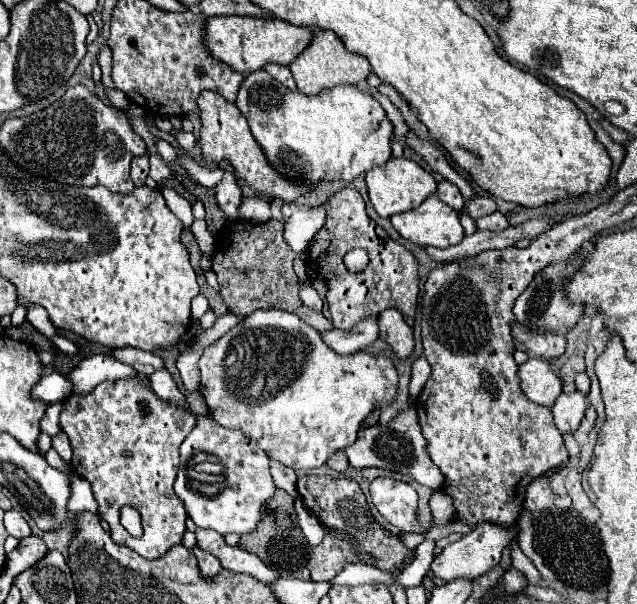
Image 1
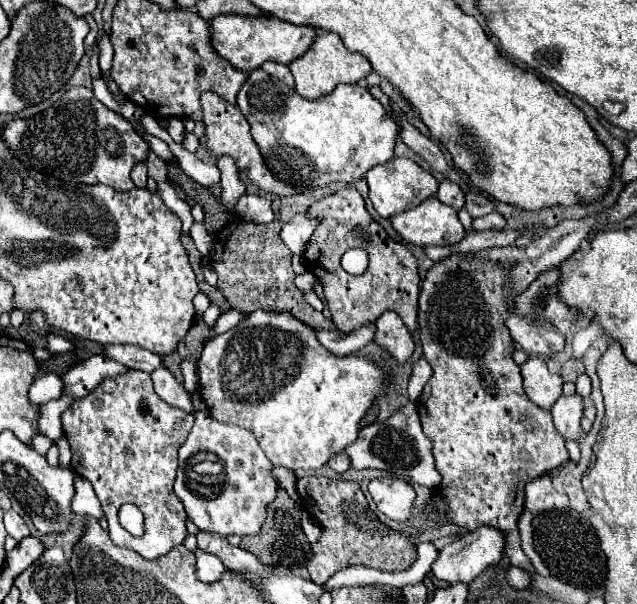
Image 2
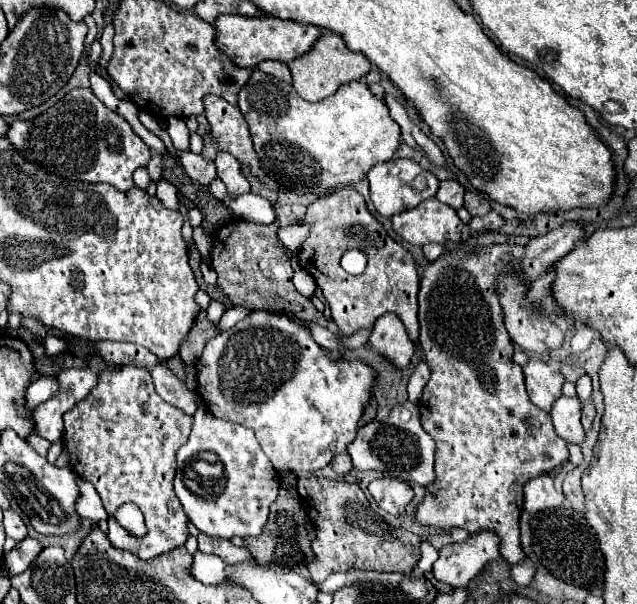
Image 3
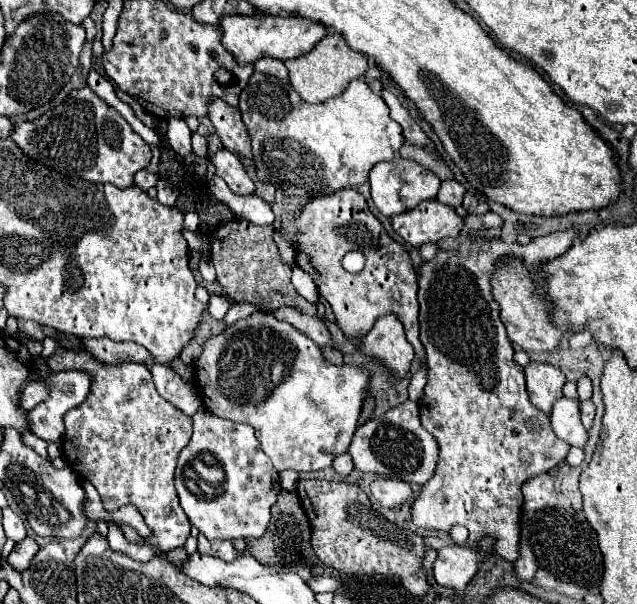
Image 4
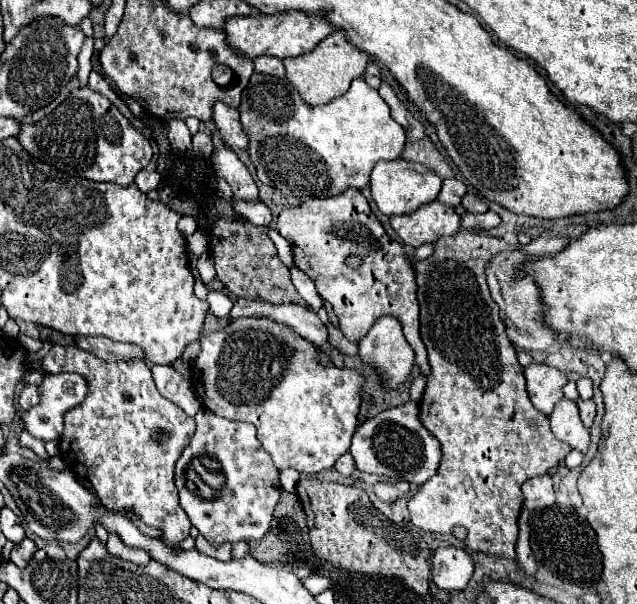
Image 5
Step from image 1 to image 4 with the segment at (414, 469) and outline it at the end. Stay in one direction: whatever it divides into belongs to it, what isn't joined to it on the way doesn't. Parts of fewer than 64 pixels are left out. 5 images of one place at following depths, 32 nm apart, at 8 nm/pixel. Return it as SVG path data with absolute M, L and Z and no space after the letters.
M410 400L396 408L390 408L380 418L372 418L366 424L358 426L348 452L354 458L356 470L414 482L420 486L434 476L438 464L438 442L430 432L424 430L418 416L418 404Z

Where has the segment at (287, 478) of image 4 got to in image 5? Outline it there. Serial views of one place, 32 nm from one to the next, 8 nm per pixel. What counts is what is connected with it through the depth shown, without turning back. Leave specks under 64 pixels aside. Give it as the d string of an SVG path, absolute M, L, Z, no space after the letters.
M286 468L286 470L280 470L280 484L286 492L292 492L298 484L298 472L294 468Z

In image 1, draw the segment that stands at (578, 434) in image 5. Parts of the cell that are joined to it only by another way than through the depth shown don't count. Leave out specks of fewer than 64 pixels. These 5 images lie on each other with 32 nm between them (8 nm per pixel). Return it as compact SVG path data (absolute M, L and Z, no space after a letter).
M572 392L572 394L560 394L556 404L552 406L554 414L554 424L562 434L576 434L580 428L580 422L584 418L584 408L586 408L586 396L582 392Z

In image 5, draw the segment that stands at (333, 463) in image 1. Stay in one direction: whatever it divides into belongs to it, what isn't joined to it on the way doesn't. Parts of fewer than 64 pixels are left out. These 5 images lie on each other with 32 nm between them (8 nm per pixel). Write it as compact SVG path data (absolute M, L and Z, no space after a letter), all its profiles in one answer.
M346 452L344 456L340 456L334 468L336 468L342 476L350 476L350 474L354 472L354 468L356 468L356 466L354 466L354 458L352 458L352 454Z

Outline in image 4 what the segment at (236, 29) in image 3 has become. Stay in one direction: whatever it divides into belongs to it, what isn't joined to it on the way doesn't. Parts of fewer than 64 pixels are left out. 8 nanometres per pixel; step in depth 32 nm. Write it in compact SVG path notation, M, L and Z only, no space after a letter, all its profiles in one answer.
M258 14L258 16L226 16L220 22L222 30L222 44L240 60L240 64L252 64L258 58L270 56L270 58L298 58L300 54L310 52L318 40L322 40L330 30L328 26L306 20L300 16L268 16L268 14Z

